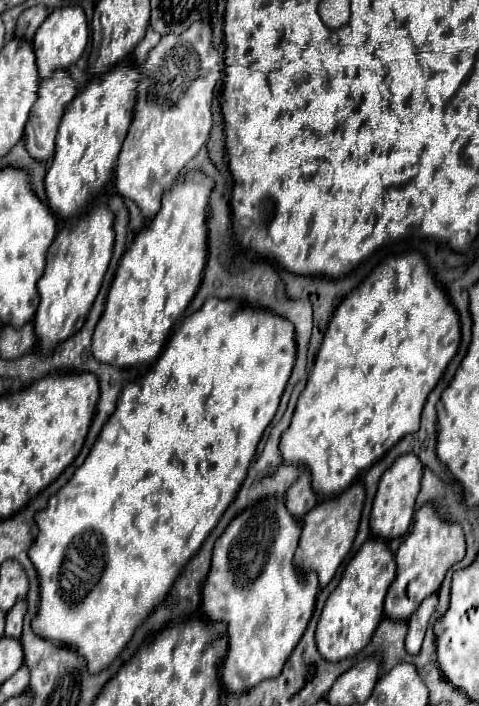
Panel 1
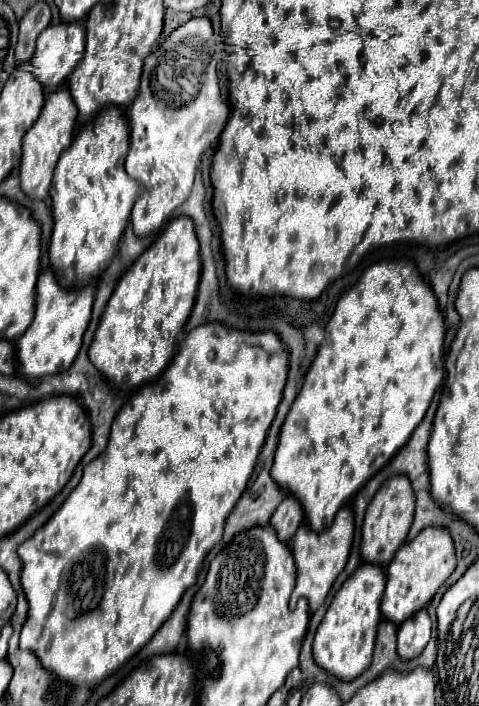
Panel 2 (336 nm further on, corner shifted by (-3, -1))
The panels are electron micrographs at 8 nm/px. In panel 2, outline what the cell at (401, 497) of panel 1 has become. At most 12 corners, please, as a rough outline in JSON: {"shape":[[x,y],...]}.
{"shape":[[403,475],[387,479],[367,507],[361,555],[387,563],[415,515]]}

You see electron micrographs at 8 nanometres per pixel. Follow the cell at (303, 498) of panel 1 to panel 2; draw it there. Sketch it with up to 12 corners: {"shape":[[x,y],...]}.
{"shape":[[287,495],[271,517],[279,539],[289,541],[303,523],[301,503]]}

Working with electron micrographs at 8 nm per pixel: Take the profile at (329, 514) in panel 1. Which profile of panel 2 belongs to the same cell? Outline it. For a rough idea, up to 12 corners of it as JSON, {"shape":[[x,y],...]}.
{"shape":[[341,507],[333,525],[299,527],[291,545],[297,585],[311,611],[325,601],[347,563],[353,511]]}

